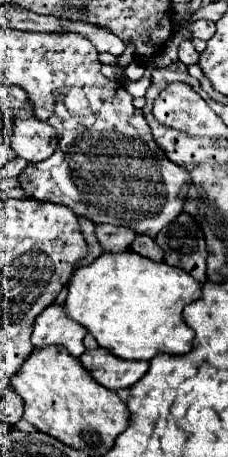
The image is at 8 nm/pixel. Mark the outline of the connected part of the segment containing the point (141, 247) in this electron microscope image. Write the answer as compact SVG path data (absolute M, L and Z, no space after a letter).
M137 234L133 244L131 244L131 250L141 254L141 256L147 256L151 260L163 260L163 250L155 244L153 238L145 236L145 234Z

